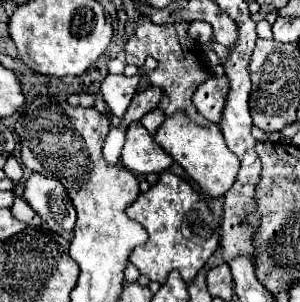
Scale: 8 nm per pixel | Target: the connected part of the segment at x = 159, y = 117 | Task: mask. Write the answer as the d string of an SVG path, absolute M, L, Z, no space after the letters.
M156 107L154 111L146 113L146 115L142 117L142 121L140 121L140 123L142 123L142 125L146 125L146 129L154 135L154 133L156 133L156 129L164 123L164 119L166 119L166 113L164 113L162 109L158 109L158 107Z

